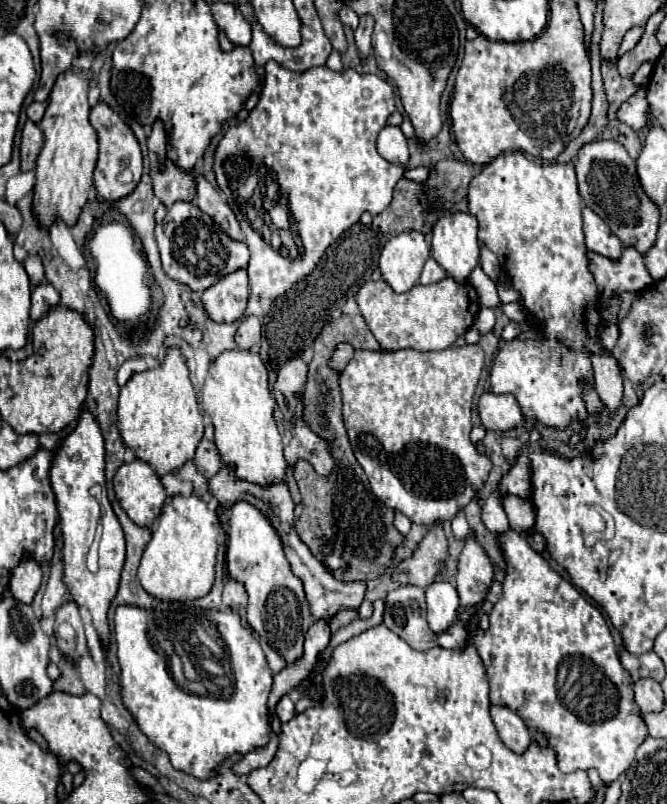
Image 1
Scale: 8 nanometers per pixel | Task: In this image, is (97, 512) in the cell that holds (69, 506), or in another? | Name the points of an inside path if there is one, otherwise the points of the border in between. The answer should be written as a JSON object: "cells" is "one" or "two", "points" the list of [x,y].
{"cells":"one","points":[[95,507]]}

